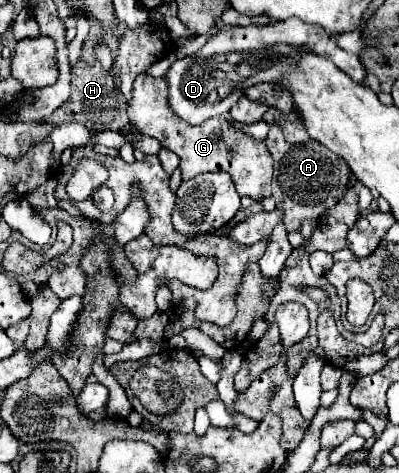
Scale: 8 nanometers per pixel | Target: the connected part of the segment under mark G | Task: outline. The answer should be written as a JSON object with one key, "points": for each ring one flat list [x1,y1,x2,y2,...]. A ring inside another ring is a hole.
{"points":[[146,74,136,76,132,98,128,102,128,118,142,134,148,134,160,140,162,146,180,156,182,182,190,180,202,172,228,172,236,184,240,196,250,196,262,200,270,196,270,182,274,174,274,158,266,150,264,140,256,140,250,134,244,134,240,128,234,128,226,118,210,118,200,126,192,126,178,118,166,102,166,82,164,78,152,78]]}

